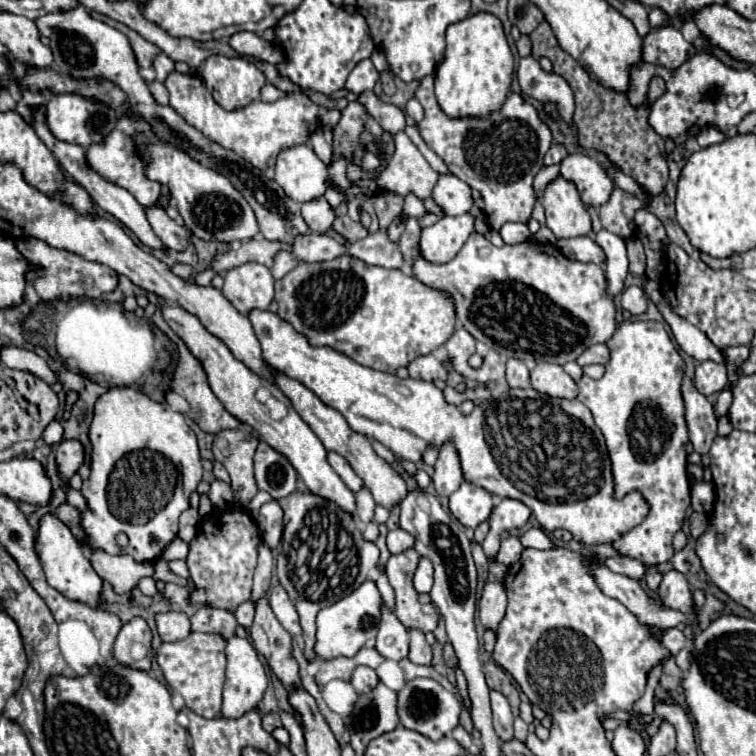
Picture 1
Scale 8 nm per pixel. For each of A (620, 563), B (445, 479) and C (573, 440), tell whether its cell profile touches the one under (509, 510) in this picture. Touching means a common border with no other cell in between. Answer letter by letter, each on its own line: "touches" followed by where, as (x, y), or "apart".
A: apart
B: apart
C: touches (517, 500)

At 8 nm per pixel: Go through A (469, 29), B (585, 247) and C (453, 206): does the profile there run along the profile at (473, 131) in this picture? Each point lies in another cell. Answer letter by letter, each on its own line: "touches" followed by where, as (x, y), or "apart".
A: touches (463, 116)
B: apart
C: touches (462, 180)

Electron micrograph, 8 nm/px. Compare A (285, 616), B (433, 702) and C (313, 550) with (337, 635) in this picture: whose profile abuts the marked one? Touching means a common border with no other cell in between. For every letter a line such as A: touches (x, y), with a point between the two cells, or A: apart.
A: apart
B: apart
C: touches (329, 606)

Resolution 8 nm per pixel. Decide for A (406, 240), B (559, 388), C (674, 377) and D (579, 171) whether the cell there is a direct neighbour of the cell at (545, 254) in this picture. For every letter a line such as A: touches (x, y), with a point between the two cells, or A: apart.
A: touches (412, 261)
B: touches (548, 362)
C: touches (612, 334)
D: apart

